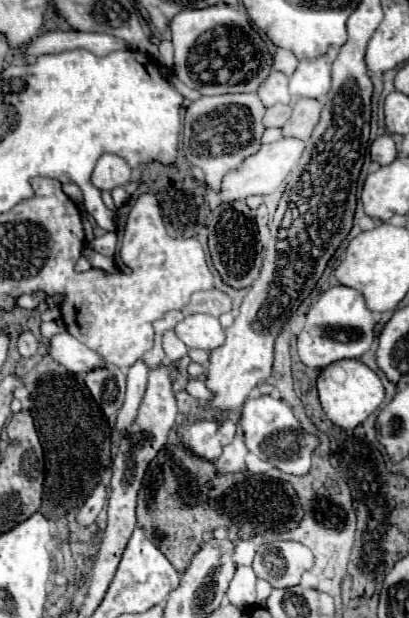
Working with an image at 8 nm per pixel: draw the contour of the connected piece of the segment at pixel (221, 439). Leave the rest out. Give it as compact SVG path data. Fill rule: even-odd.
M213 420L184 422L181 426L181 444L201 458L213 462L221 454L221 448L233 440L235 430L237 426L231 420L225 420L221 426L217 426Z

